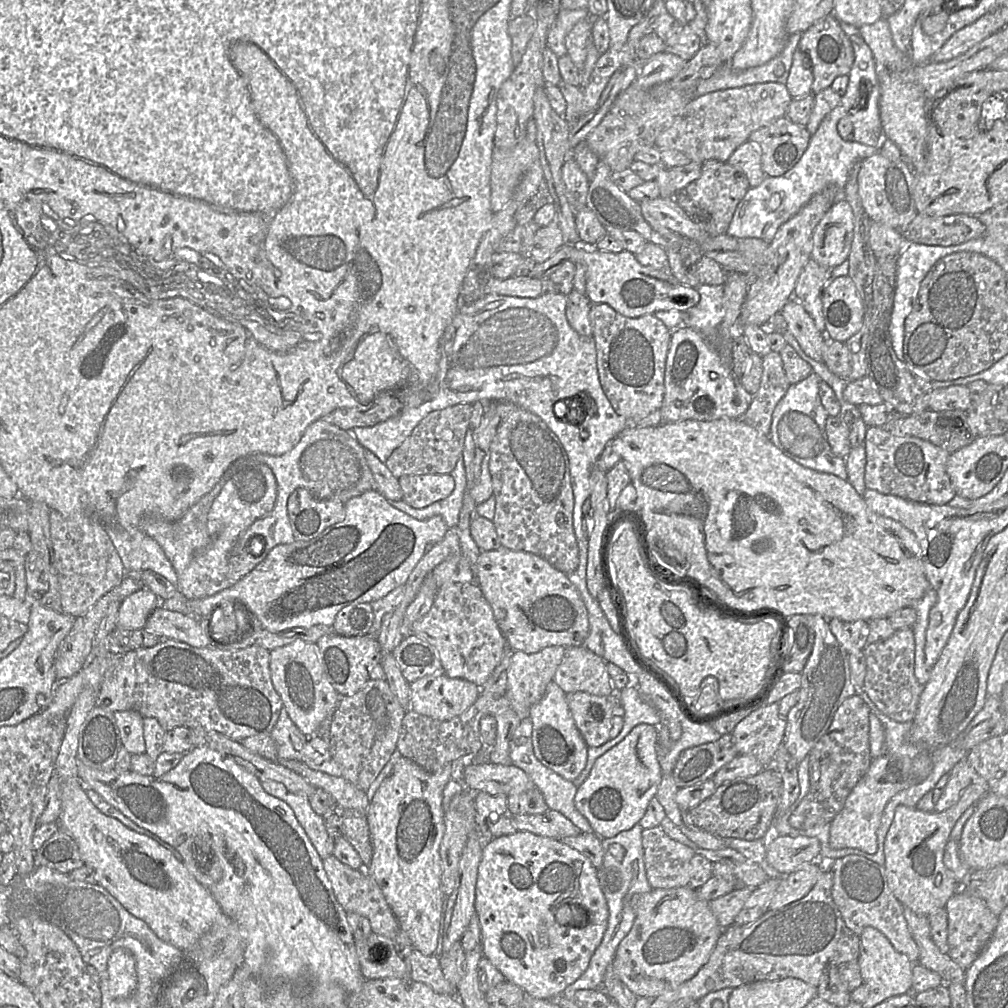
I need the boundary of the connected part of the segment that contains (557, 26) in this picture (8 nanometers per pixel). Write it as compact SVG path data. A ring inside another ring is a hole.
M560 9L547 33L546 47L559 58L566 55L565 38L573 26L584 20L588 21L589 11L586 9Z

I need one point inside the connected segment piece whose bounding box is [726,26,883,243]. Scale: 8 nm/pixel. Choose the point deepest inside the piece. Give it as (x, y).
(828, 160)

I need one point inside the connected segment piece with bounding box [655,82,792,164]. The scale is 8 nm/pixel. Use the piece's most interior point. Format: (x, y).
(710, 127)

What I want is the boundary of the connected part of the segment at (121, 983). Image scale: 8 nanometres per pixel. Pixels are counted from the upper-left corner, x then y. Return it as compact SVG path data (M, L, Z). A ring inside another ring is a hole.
M124 948L114 949L108 958L105 979L110 995L116 998L128 998L137 987L135 959Z

